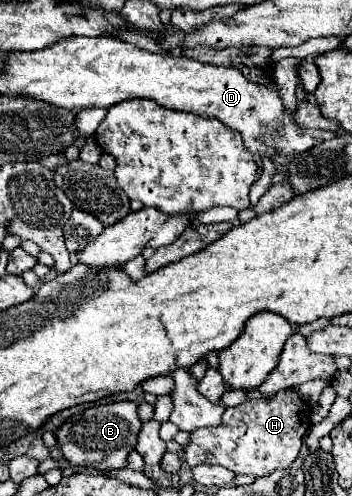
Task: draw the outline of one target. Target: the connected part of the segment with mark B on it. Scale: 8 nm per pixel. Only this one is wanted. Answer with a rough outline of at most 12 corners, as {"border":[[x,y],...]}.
{"border":[[138,403],[88,407],[56,431],[70,467],[124,469]]}

